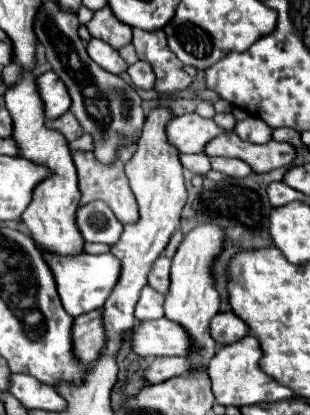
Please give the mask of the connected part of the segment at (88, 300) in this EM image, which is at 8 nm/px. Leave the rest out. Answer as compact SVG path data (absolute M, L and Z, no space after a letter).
M41 248L41 254L43 254L45 262L49 264L53 276L55 276L61 304L63 304L65 312L73 318L101 308L105 304L105 298L111 294L113 286L119 280L117 276L121 272L121 262L109 252L107 254L79 252L79 254L73 254L73 256L59 256L59 254L51 254L51 252Z

